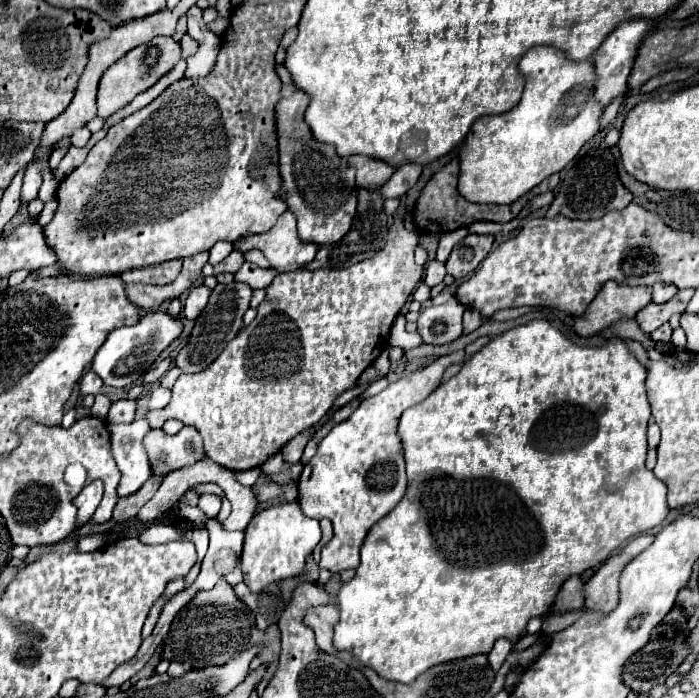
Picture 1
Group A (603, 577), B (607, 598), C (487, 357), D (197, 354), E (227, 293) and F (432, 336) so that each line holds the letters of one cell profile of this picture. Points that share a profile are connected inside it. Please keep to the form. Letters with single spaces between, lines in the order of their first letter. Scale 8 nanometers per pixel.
A B
C
D E
F

